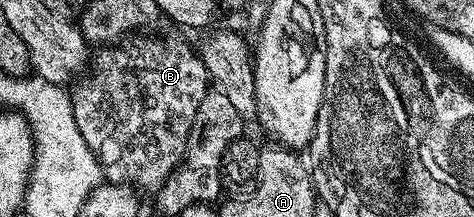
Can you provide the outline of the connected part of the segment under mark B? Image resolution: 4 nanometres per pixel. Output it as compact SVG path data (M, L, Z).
M166 35L163 37L163 39L154 39L151 41L151 43L142 43L139 45L139 47L118 47L122 45L114 45L111 46L109 49L102 49L99 51L102 51L99 53L98 56L94 59L94 67L98 72L94 75L94 80L91 81L90 84L87 85L87 87L78 87L73 88L72 91L72 98L74 100L74 116L76 117L76 126L80 129L80 137L84 137L84 141L88 144L88 149L92 151L92 153L97 157L99 166L102 169L103 176L105 177L105 180L112 185L119 185L119 186L129 186L133 190L136 190L137 192L143 193L142 191L150 191L150 194L154 195L157 194L157 191L159 188L163 186L167 182L167 180L171 177L171 175L174 174L174 172L178 168L178 164L182 162L182 158L185 155L186 152L186 143L190 137L190 131L194 127L195 117L196 113L198 112L198 106L200 105L200 101L203 99L203 97L206 96L207 90L208 90L208 76L206 73L206 66L204 65L204 61L202 60L201 54L197 50L194 51L192 48L189 47L188 44L185 43L184 40L181 39L178 35Z

